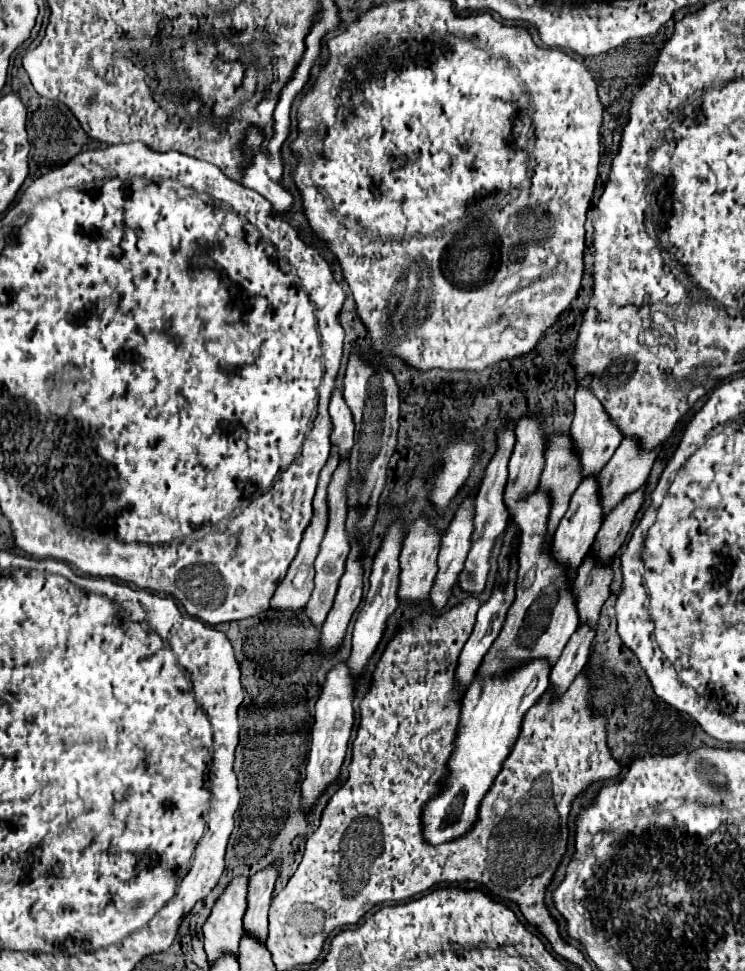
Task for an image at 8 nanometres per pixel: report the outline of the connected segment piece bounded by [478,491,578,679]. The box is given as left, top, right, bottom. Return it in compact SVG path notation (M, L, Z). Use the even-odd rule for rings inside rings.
M532 493L528 501L508 505L512 519L520 525L522 545L518 551L518 579L516 597L506 613L504 627L478 669L480 677L506 677L512 669L526 665L534 659L544 659L550 667L558 661L562 649L578 629L576 605L572 605L572 589L566 585L566 573L550 557L550 551L542 551L548 521L548 497L544 493Z

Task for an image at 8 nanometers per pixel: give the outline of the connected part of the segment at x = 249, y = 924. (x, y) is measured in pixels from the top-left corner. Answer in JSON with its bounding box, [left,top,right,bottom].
[244,865,278,943]

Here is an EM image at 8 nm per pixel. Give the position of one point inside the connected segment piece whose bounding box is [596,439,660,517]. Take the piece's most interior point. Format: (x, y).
(626, 472)

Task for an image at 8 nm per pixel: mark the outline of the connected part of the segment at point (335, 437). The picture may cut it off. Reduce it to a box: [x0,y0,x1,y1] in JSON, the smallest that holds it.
[330,389,354,461]

